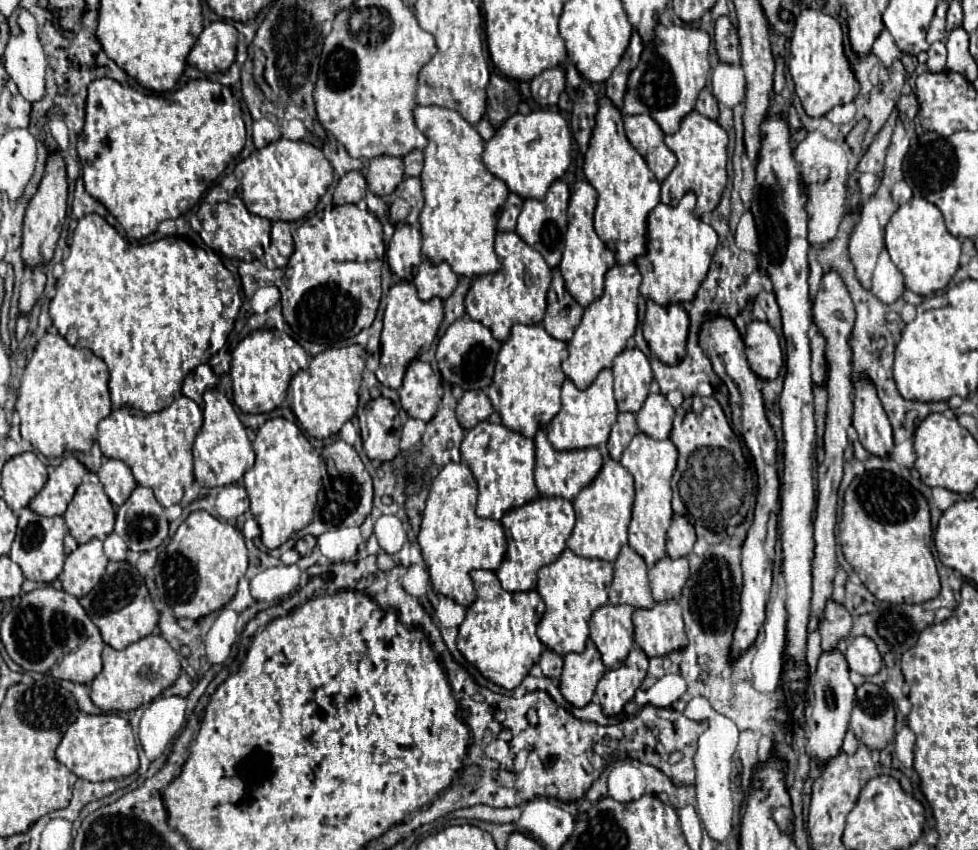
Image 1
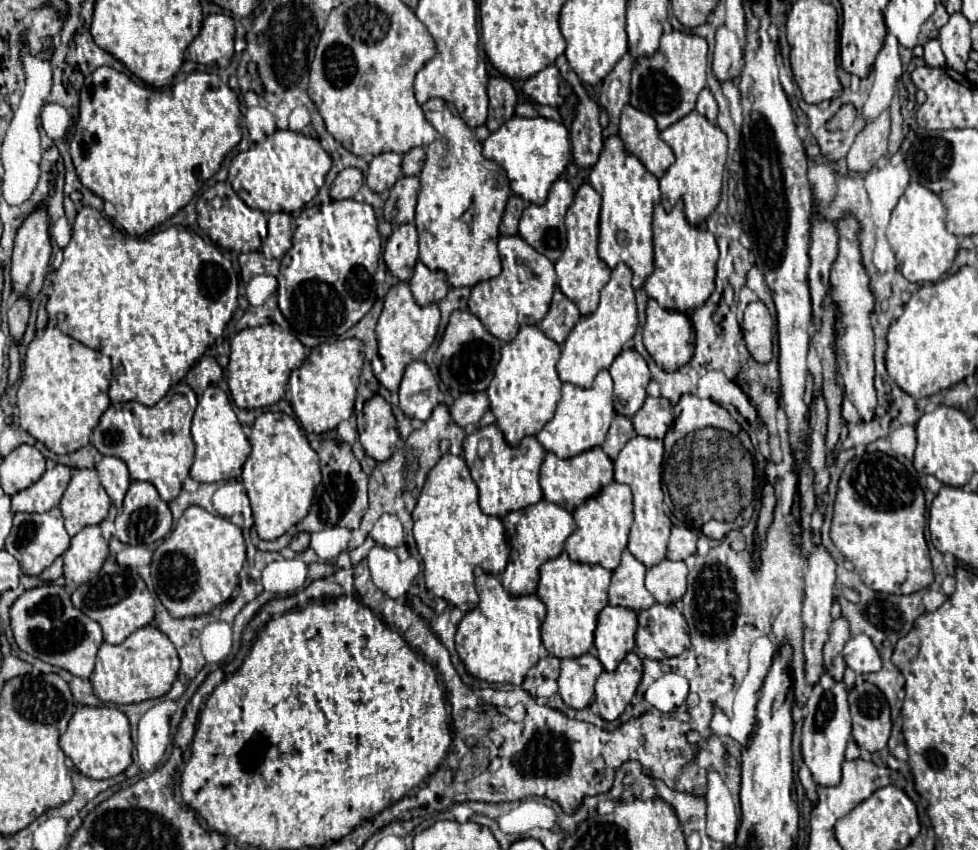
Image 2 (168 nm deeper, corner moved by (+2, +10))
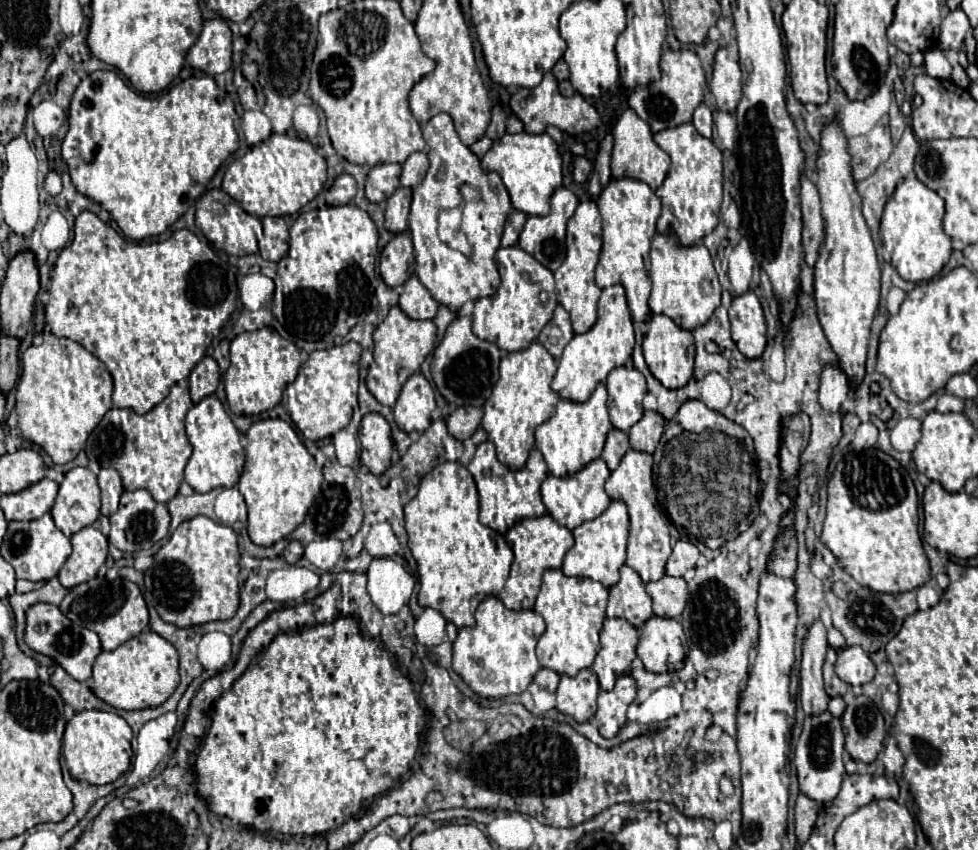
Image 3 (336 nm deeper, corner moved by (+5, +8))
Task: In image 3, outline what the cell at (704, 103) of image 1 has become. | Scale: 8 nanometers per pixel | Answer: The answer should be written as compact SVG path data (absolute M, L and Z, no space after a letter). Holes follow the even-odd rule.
M699 104L695 114L693 114L693 124L699 130L699 134L711 138L711 128L713 128L713 116L711 110L705 104Z

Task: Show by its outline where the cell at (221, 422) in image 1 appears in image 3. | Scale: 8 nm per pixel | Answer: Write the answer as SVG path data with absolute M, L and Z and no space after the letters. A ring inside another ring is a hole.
M211 394L205 396L199 404L195 404L187 414L185 426L187 426L187 438L193 446L193 454L185 466L185 482L195 492L209 492L219 486L223 488L237 486L245 464L245 450L239 442L239 430L231 422L219 398Z

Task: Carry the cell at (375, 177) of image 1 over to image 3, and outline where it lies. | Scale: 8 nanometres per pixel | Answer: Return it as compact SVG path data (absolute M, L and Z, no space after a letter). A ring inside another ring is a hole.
M377 164L369 170L365 182L365 196L371 202L387 200L399 186L401 164Z

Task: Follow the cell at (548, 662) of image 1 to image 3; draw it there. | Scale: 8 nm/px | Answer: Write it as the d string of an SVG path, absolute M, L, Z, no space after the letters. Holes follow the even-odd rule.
M541 668L541 670L535 674L535 682L537 682L539 686L543 686L545 690L555 692L555 690L557 690L557 684L559 684L559 674L557 674L555 670Z

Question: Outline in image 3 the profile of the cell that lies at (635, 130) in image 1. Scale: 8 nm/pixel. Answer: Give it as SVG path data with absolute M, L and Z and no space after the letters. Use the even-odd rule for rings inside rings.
M627 108L615 128L613 128L613 156L611 156L611 176L613 178L621 178L621 176L631 176L637 180L643 180L651 186L651 190L657 190L669 170L671 158L667 152L663 152L651 134L651 128L647 122L643 122L631 108Z

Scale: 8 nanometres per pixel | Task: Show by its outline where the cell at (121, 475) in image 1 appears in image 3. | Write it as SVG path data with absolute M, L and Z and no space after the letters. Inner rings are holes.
M101 468L99 472L99 488L101 488L101 514L111 516L119 508L119 498L123 494L123 482L117 470Z

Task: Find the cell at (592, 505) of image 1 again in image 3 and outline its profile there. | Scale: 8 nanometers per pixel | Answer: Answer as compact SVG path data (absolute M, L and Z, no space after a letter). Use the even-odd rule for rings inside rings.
M611 500L609 508L599 514L591 522L583 522L573 530L575 544L565 554L565 562L561 570L567 576L587 576L593 578L607 588L619 580L619 568L625 564L625 546L627 546L627 530L629 530L629 514L627 506L621 500Z

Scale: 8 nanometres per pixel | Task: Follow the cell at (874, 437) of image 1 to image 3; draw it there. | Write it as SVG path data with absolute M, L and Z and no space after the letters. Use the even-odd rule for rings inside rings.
M837 122L829 124L821 136L821 152L817 160L817 190L821 196L825 218L825 242L819 250L815 264L815 308L823 332L841 362L841 370L849 378L849 384L857 388L865 378L867 342L869 330L879 306L879 262L875 246L861 214L861 198L851 176L847 138Z

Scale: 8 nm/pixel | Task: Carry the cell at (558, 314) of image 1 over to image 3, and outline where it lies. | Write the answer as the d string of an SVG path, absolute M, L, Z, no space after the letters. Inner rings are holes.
M559 304L555 308L555 314L551 318L551 322L545 324L545 328L541 330L539 334L539 342L551 352L551 356L555 360L561 358L561 352L563 348L567 346L567 342L575 336L573 332L573 326L571 326L571 318L569 318L569 312Z

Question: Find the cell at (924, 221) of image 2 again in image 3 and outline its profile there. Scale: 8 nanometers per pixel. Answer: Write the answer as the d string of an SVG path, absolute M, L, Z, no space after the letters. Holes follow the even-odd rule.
M905 178L889 202L885 204L881 218L881 236L883 246L891 254L891 264L897 268L899 276L909 282L925 282L933 280L951 256L951 238L943 232L943 200L937 192L921 184L917 178Z

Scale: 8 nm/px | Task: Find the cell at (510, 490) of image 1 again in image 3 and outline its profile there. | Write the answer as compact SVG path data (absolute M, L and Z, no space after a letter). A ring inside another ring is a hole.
M487 440L477 446L475 456L469 462L467 470L473 474L477 490L479 490L479 520L485 526L505 534L515 522L519 522L523 518L535 518L535 516L547 514L547 508L545 508L541 494L539 494L539 486L547 478L549 472L547 472L543 454L537 448L531 448L531 454L529 454L525 468L511 470L497 460L495 446Z

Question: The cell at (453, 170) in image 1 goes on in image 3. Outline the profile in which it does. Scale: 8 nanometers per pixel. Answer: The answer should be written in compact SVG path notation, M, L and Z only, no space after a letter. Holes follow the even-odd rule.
M441 112L433 116L429 122L421 126L423 138L429 146L429 172L423 178L419 186L413 188L413 204L411 204L411 214L409 214L409 230L413 238L413 248L415 248L415 272L421 284L431 292L431 296L449 306L451 310L459 310L467 300L477 300L483 296L493 296L497 286L499 286L499 274L493 274L493 268L481 268L481 270L471 270L471 260L461 254L459 250L449 248L445 242L439 240L437 236L437 218L443 210L451 210L459 206L459 186L461 184L471 184L479 190L487 190L493 194L493 190L499 190L499 196L509 196L501 176L497 172L485 172L479 164L479 158L465 146L453 126L453 120L449 114Z

